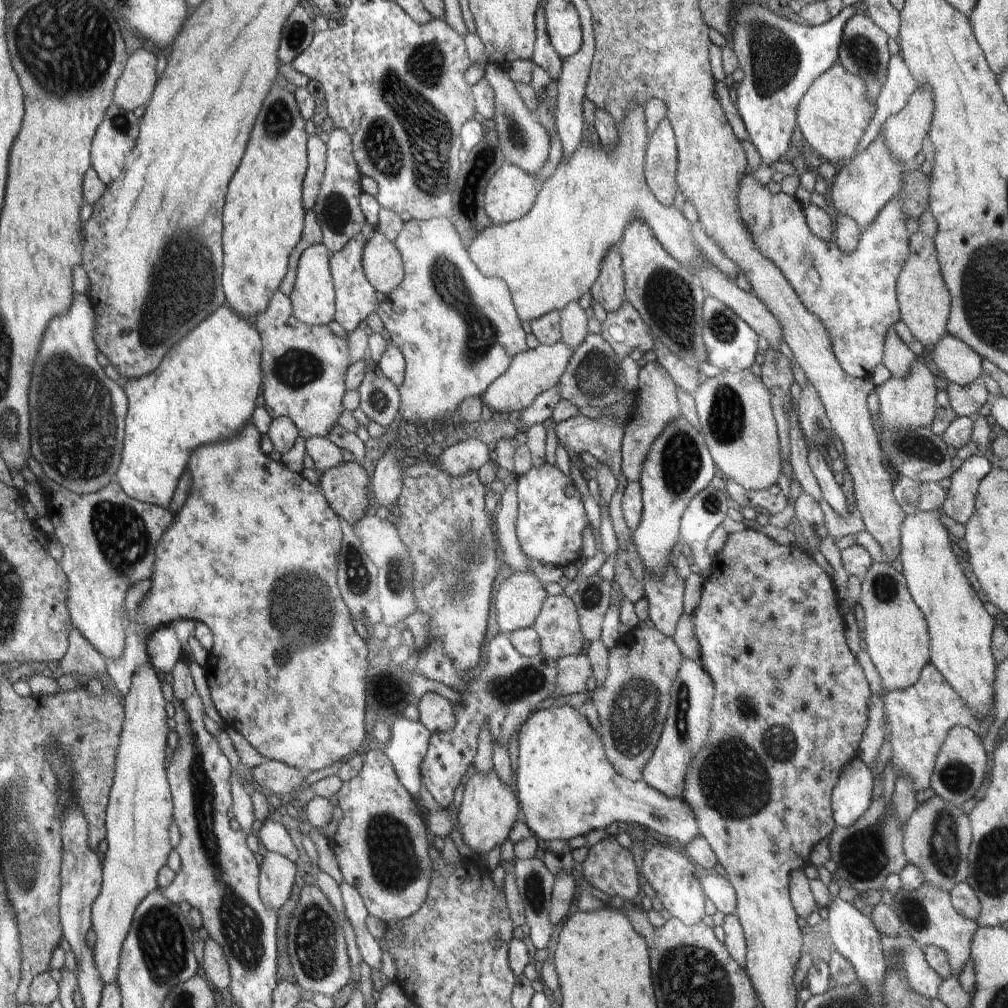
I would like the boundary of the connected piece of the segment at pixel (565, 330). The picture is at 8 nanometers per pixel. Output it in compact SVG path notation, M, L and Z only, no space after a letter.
M578 300L569 302L560 312L561 339L568 348L578 350L589 335L586 311L580 307Z

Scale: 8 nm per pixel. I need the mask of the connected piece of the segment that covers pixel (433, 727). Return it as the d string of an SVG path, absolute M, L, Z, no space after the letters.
M427 692L415 702L420 722L431 733L450 732L456 724L452 703L438 693Z

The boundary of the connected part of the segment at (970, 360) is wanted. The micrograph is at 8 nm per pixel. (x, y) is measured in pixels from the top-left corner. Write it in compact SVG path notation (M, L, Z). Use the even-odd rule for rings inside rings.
M944 335L927 353L937 371L942 372L942 377L962 388L978 380L982 374L981 356L955 336Z

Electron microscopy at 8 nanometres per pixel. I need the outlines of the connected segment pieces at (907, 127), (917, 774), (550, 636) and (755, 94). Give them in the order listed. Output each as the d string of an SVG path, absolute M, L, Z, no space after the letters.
M920 84L912 92L908 104L882 124L884 142L896 160L912 166L914 157L922 146L922 138L928 135L934 114L934 98L928 86Z
M928 663L916 684L900 691L884 691L881 695L884 702L884 736L892 744L892 768L897 776L910 778L917 793L931 787L932 774L936 756L948 731L953 726L969 727L976 720L956 694L956 690L944 680L944 676L934 664Z
M547 595L533 629L540 640L540 650L552 660L578 656L588 645L580 628L574 602L567 595Z
M767 1L741 2L733 16L732 52L744 72L736 94L736 108L749 139L764 164L771 166L792 146L792 134L798 126L800 100L813 80L838 61L838 48L844 24L860 12L859 4L844 5L838 16L821 25L798 24L768 9Z

